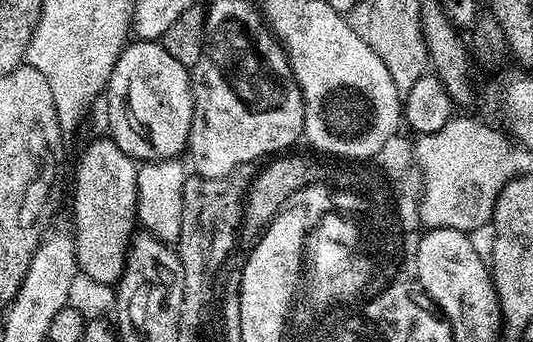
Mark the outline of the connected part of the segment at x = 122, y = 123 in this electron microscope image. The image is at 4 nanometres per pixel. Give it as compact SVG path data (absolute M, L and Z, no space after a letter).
M135 40L123 47L107 81L109 136L130 158L148 157L147 142L156 159L178 159L187 149L195 101L191 99L189 70L169 56L162 41Z

